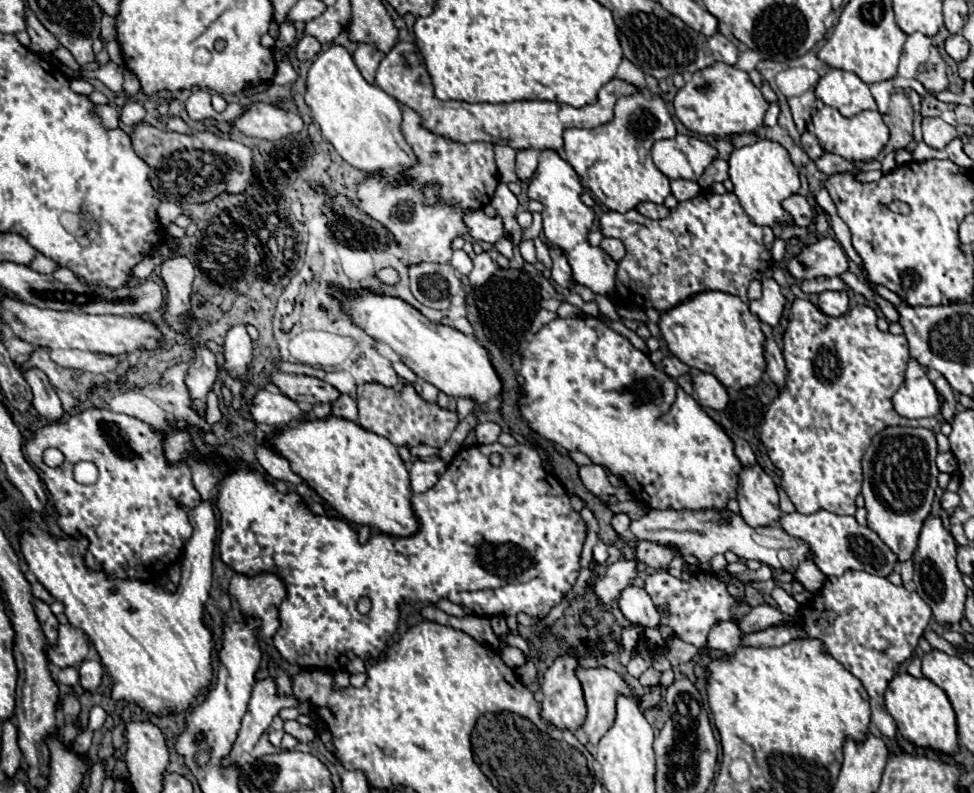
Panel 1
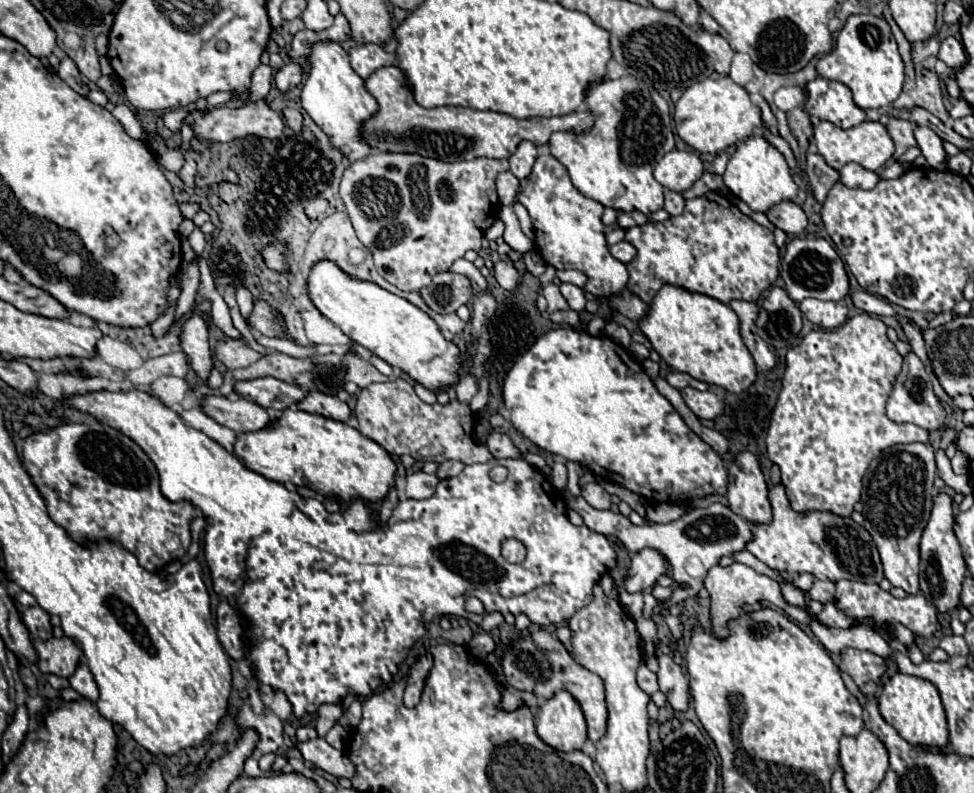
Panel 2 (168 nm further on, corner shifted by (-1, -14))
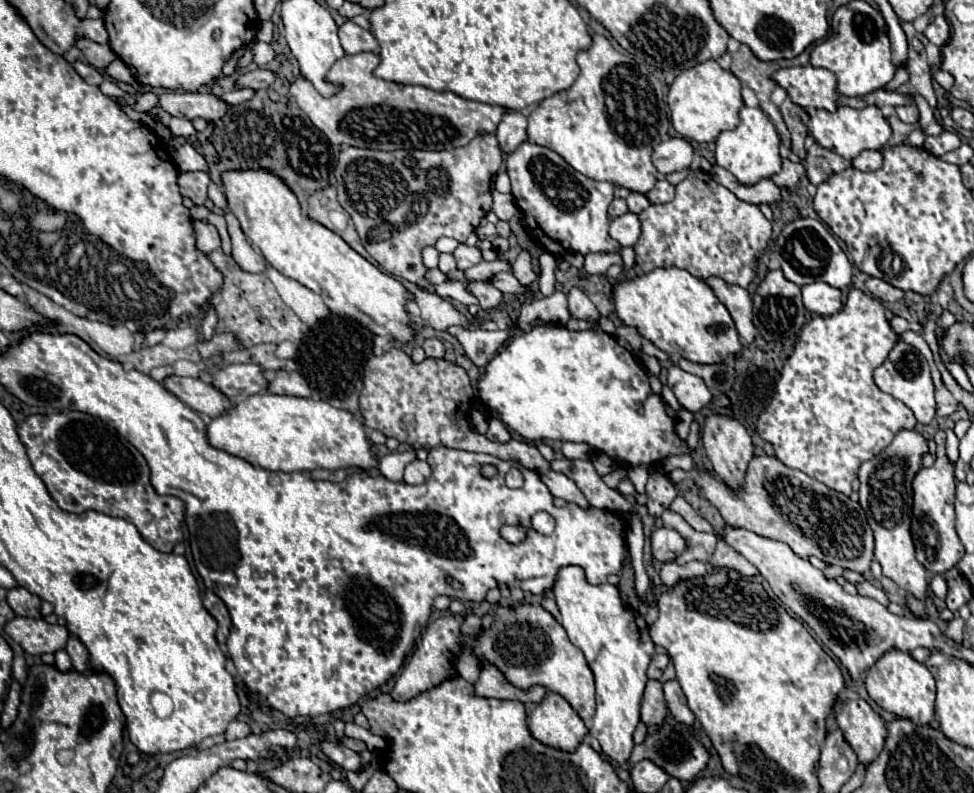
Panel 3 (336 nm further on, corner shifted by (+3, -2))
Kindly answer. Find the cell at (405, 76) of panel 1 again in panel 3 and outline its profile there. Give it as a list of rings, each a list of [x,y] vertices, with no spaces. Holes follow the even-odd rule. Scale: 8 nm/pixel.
[[[375,53],[345,55],[337,59],[329,69],[329,75],[325,75],[329,83],[339,87],[335,95],[321,97],[303,75],[291,81],[289,91],[313,125],[321,129],[331,143],[381,151],[455,149],[459,145],[467,145],[477,133],[493,133],[505,113],[503,107],[469,101],[449,91],[437,93],[427,87],[411,87],[377,79],[373,77],[373,69],[377,65],[379,57]]]

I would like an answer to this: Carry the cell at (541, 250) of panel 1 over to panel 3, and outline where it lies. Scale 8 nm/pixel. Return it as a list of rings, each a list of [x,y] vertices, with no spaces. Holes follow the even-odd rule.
[[[589,253],[585,257],[585,271],[591,273],[591,275],[601,275],[601,273],[607,271],[607,265],[613,264],[623,266],[621,255],[615,255],[615,253]]]

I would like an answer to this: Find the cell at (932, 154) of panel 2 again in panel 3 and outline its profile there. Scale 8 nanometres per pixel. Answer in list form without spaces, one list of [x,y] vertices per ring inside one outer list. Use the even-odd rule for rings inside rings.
[[[901,105],[901,107],[895,107],[895,113],[901,121],[905,123],[917,123],[919,121],[919,111],[915,105]]]

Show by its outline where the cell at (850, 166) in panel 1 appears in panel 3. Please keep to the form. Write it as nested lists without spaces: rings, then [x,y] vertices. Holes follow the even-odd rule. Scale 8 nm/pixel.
[[[863,151],[853,159],[853,167],[859,171],[877,171],[883,167],[883,155],[881,151]]]

